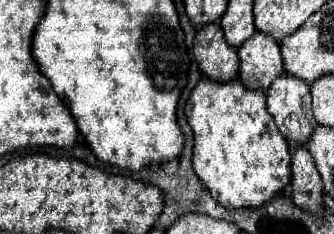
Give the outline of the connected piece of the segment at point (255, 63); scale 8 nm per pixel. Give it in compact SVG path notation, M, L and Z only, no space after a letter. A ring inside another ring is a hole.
M257 31L237 49L241 67L239 81L247 89L267 89L275 77L283 73L279 43L269 35Z

